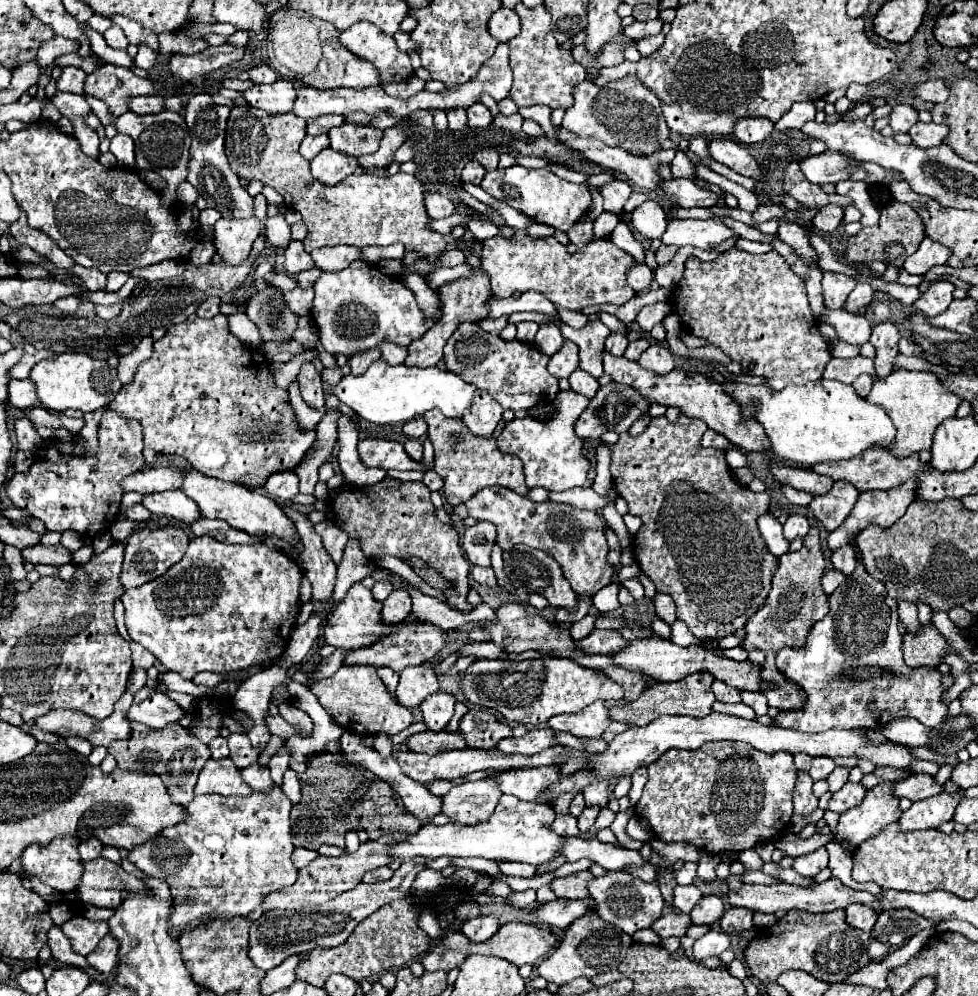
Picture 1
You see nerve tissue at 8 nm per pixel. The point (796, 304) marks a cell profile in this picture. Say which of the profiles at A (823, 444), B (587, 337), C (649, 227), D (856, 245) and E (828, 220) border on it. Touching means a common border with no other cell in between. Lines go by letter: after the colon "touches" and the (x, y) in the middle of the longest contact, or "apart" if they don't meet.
A: touches (791, 384)
B: apart
C: apart
D: apart
E: apart

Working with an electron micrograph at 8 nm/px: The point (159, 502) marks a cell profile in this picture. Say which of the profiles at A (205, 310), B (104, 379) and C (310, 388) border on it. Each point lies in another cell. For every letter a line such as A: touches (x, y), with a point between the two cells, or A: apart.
A: apart
B: apart
C: apart

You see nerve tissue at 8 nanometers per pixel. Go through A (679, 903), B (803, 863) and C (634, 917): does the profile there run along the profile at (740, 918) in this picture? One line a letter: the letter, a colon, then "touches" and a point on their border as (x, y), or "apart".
A: apart
B: apart
C: apart

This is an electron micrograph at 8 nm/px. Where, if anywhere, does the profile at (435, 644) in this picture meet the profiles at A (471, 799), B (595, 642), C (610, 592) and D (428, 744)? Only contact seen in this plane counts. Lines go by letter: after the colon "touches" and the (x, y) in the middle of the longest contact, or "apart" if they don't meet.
A: apart
B: apart
C: apart
D: apart

